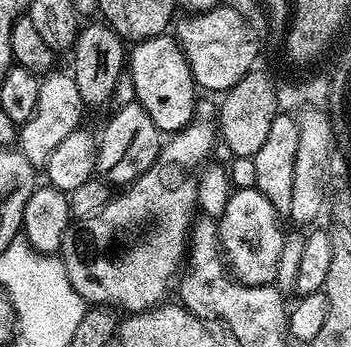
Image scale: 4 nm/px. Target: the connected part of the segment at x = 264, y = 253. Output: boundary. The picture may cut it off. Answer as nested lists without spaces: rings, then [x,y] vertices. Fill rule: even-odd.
[[[257,188],[235,189],[229,203],[225,203],[225,211],[217,219],[219,244],[230,270],[244,285],[271,285],[274,282],[285,238],[279,221],[281,214]]]

